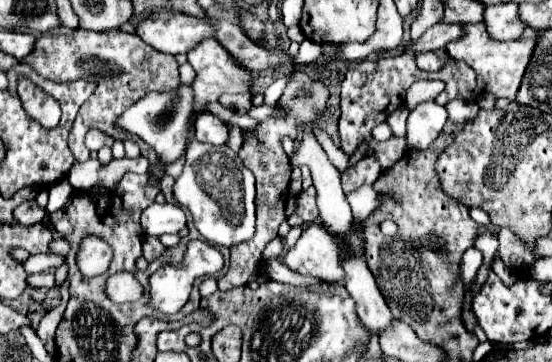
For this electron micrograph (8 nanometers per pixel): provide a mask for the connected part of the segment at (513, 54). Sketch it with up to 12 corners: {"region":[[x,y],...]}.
{"region":[[465,26],[449,58],[475,70],[481,92],[513,100],[535,38],[497,42]]}

